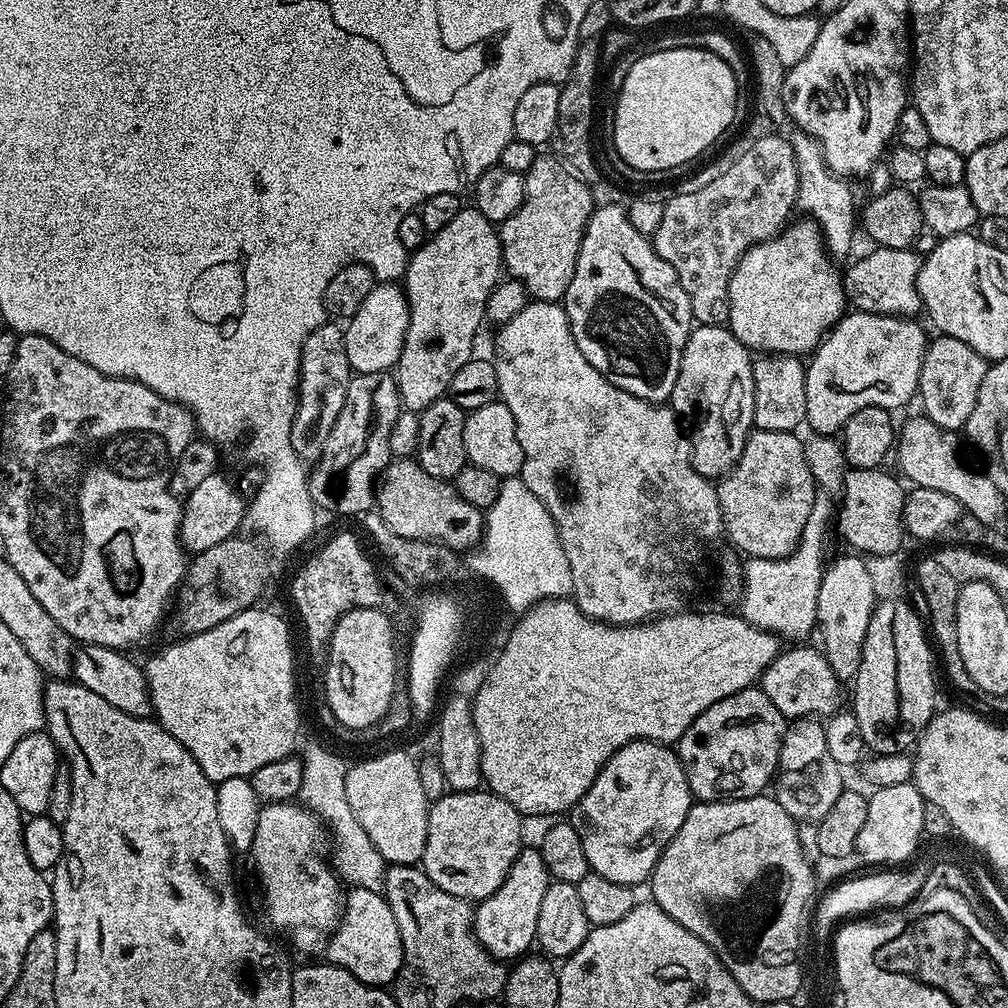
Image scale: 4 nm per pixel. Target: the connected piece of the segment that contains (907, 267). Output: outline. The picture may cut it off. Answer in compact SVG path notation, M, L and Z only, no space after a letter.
M882 248L871 249L869 256L856 260L843 273L845 297L850 298L850 304L855 311L873 312L883 316L915 317L921 311L920 291L916 283L922 263L921 253L912 248Z

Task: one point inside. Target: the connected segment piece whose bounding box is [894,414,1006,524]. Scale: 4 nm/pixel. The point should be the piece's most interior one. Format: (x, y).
(929, 456)

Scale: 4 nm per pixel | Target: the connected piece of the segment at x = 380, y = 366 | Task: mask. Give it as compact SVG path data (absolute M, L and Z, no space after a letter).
M380 282L366 294L362 306L347 321L344 328L346 358L353 373L388 372L400 362L400 351L408 329L408 302L399 287L392 282Z

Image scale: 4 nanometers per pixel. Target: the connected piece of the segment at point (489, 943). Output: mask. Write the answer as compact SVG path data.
M521 847L514 866L510 866L506 882L502 882L494 894L479 901L472 914L472 929L476 931L478 942L496 960L515 961L531 949L528 947L536 944L538 910L542 906L542 894L546 894L550 877L539 847L528 847Z

